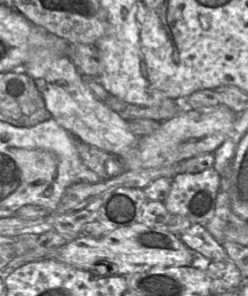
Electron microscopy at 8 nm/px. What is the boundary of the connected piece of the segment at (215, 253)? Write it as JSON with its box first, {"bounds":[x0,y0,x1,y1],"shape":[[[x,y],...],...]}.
{"bounds":[178,224,230,262],"shape":[[[193,224],[178,235],[187,248],[196,251],[210,262],[230,260],[223,247],[201,224]]]}

